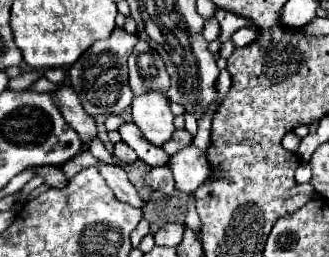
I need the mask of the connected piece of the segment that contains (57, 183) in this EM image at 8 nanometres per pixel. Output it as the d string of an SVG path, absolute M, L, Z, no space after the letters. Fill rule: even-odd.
M43 165L43 167L35 167L35 175L43 177L45 185L55 187L55 189L63 189L69 179L65 177L65 173L61 171L61 167L53 167L53 165Z

